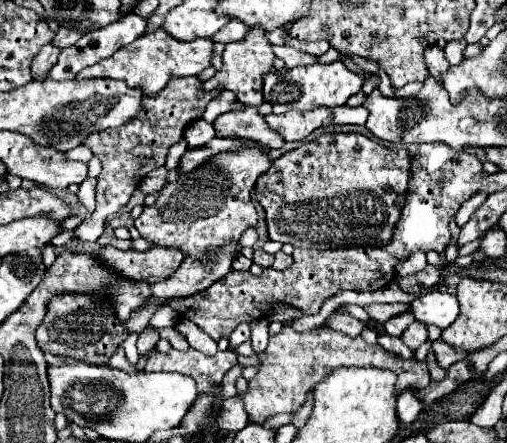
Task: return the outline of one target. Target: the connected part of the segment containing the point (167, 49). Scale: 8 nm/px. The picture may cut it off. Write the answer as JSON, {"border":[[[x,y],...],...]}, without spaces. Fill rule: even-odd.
{"border":[[[155,30],[155,32],[147,32],[145,36],[137,38],[135,42],[131,42],[129,46],[119,48],[113,56],[81,70],[75,80],[83,80],[83,78],[115,78],[115,80],[123,80],[129,88],[141,88],[145,96],[153,96],[159,90],[163,90],[163,86],[171,80],[171,78],[179,78],[179,76],[197,76],[201,70],[205,70],[211,62],[211,46],[213,40],[191,40],[191,42],[173,42],[171,38],[167,38],[167,34],[163,34],[163,30]]]}

